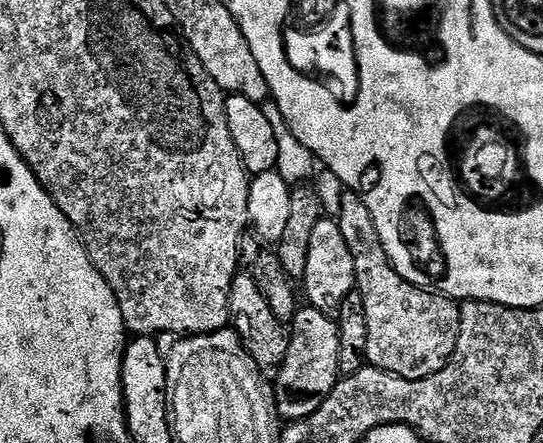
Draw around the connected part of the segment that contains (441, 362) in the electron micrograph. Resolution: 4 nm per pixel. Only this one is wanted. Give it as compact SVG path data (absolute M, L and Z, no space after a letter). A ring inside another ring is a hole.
M347 191L342 196L336 220L340 231L344 231L348 251L352 251L352 263L356 263L360 293L362 289L360 312L368 323L367 362L375 369L413 381L436 375L456 351L462 314L459 302L416 287L394 270L384 251L384 243L380 243L376 223L372 223L372 211L364 207L359 193Z

